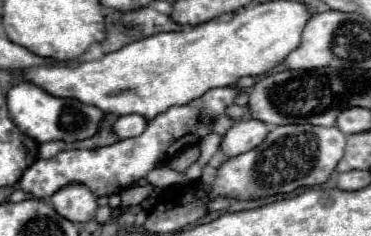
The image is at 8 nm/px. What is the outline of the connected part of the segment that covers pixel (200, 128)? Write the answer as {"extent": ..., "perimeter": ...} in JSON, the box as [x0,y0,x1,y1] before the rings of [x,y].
{"extent":[19,86,239,198],"perimeter":[[[235,86],[213,88],[185,106],[171,106],[167,112],[155,116],[153,120],[147,122],[147,128],[143,130],[143,134],[135,138],[119,140],[111,146],[103,146],[95,150],[71,148],[71,150],[59,152],[55,158],[37,160],[23,172],[19,180],[19,188],[33,194],[35,198],[49,198],[65,184],[75,184],[75,182],[87,184],[95,192],[95,196],[103,196],[103,194],[111,196],[111,194],[123,192],[125,188],[145,178],[151,168],[169,162],[169,158],[173,158],[185,146],[199,144],[205,134],[223,136],[233,126],[233,120],[225,116],[225,108],[235,104],[237,94],[239,94],[239,88]]]}

